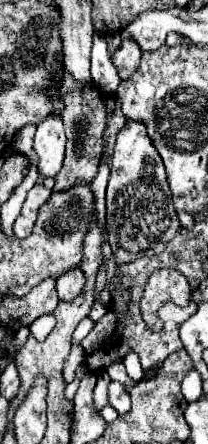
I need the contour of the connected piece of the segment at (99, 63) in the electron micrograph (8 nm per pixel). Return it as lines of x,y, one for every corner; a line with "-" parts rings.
94,34
94,46
92,46
92,80
102,92
108,94
114,94
120,82
120,76
108,58
106,42
98,34

